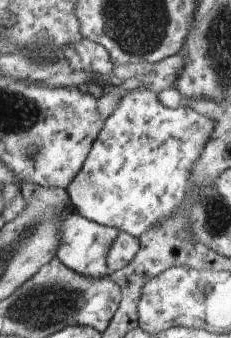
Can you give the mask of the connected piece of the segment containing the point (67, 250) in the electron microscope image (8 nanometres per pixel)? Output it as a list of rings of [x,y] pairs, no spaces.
[[[72,206],[64,210],[64,220],[60,224],[60,232],[62,232],[62,242],[60,242],[57,257],[66,267],[78,272],[78,274],[84,274],[88,278],[90,276],[92,278],[104,278],[110,274],[107,257],[114,240],[120,236],[121,230],[90,221],[78,214]]]

